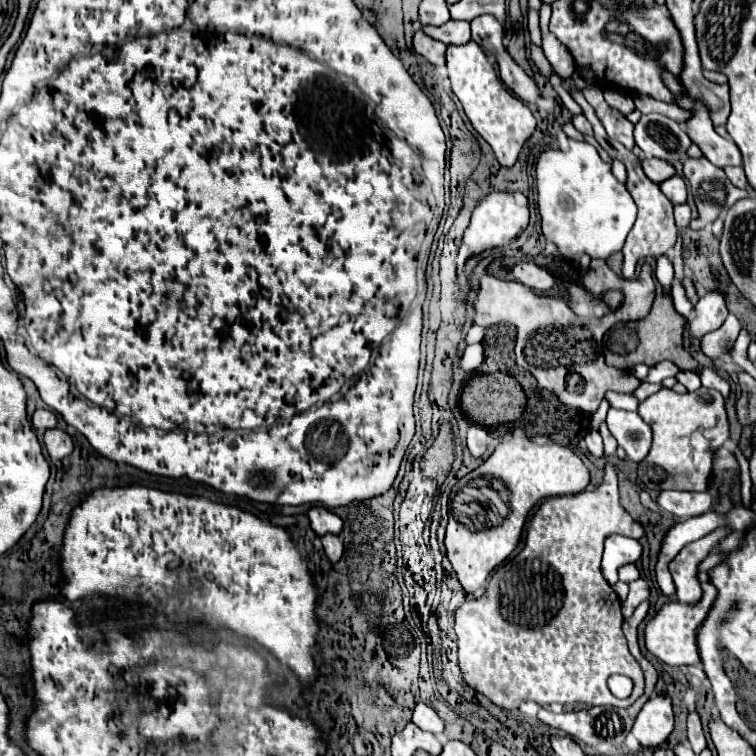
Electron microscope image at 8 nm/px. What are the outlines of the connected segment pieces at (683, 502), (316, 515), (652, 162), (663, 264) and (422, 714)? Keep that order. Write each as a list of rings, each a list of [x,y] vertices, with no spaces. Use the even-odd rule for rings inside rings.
[[[662,491],[658,495],[660,509],[672,511],[680,519],[696,517],[710,511],[714,497],[710,493],[696,493],[696,491]]]
[[[312,507],[308,511],[308,517],[310,517],[312,531],[320,537],[324,537],[328,533],[340,535],[340,531],[342,531],[342,519],[338,515],[334,515],[332,511],[328,511],[326,507]]]
[[[644,159],[642,165],[644,165],[644,173],[646,173],[654,183],[662,183],[662,181],[670,179],[670,177],[676,173],[674,165],[670,165],[668,161],[662,161],[662,159]]]
[[[660,255],[660,257],[656,259],[656,277],[658,277],[658,281],[662,283],[664,289],[670,289],[670,287],[672,287],[674,269],[672,269],[672,263],[670,263],[668,255]]]
[[[424,703],[416,705],[414,715],[412,715],[412,723],[424,731],[434,733],[434,735],[440,735],[444,731],[444,721],[438,717],[438,713],[432,707],[428,707]]]

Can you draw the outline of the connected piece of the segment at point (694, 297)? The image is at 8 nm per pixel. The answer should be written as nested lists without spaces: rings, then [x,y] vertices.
[[[686,275],[684,279],[682,279],[682,287],[686,289],[686,297],[688,297],[688,301],[692,303],[692,307],[698,303],[698,299],[700,299],[700,291],[698,291],[698,283],[690,277],[690,275]]]

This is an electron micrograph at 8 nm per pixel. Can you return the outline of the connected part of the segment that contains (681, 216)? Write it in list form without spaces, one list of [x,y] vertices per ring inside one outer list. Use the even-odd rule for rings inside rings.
[[[686,203],[674,207],[674,217],[676,217],[676,227],[678,227],[680,231],[686,231],[686,229],[690,227],[692,215],[690,215],[690,207],[688,207]]]

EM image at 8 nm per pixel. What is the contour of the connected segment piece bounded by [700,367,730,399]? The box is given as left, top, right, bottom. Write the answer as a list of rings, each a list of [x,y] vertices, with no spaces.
[[[706,367],[706,369],[702,371],[700,379],[702,379],[702,385],[704,385],[704,387],[712,387],[712,389],[720,391],[720,393],[724,395],[724,399],[730,395],[730,383],[728,383],[714,367]]]

